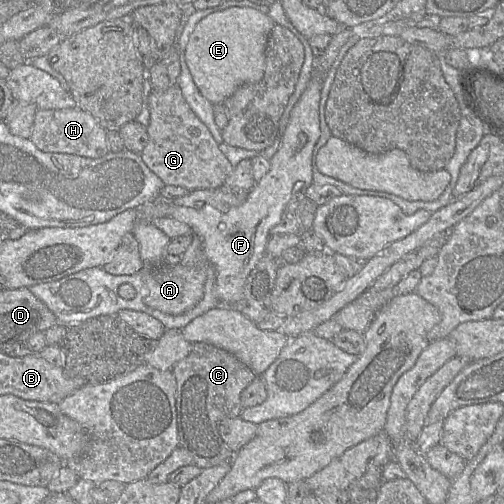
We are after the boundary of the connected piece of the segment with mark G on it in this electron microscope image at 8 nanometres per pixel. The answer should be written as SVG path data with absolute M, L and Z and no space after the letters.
M176 84L165 91L152 90L148 98L150 111L147 126L148 143L139 153L148 168L155 173L165 185L180 186L189 191L214 189L221 187L234 167L219 149L206 125L192 111L183 97L180 87Z

